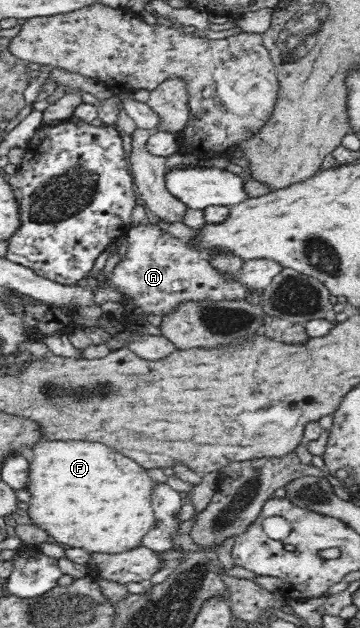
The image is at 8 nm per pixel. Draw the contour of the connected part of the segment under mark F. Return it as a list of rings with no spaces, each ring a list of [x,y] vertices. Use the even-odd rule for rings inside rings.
[[[47,439],[44,441],[43,447],[39,447],[39,451],[35,451],[33,461],[31,461],[31,479],[33,479],[33,485],[29,487],[29,491],[31,491],[33,499],[31,499],[29,515],[35,519],[35,523],[49,531],[53,542],[64,545],[64,547],[79,547],[92,552],[110,554],[123,553],[123,551],[131,551],[131,549],[139,547],[143,536],[153,527],[153,523],[155,523],[153,509],[151,509],[151,495],[153,495],[153,489],[155,489],[155,481],[149,477],[149,473],[141,465],[137,465],[131,457],[125,457],[119,451],[113,451],[113,449],[109,449],[109,446],[103,443],[83,440],[55,441]]]

